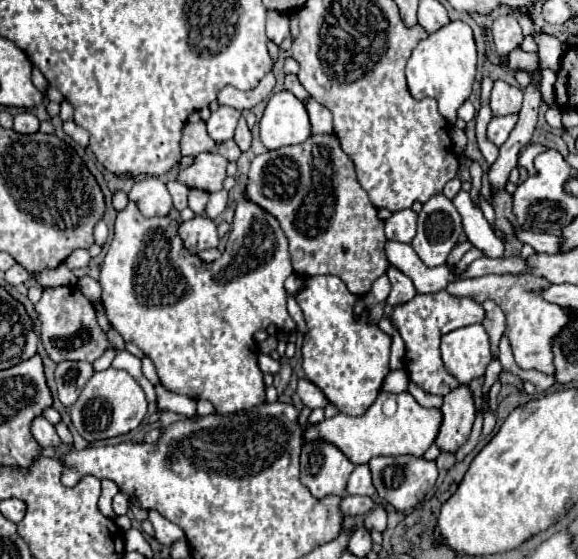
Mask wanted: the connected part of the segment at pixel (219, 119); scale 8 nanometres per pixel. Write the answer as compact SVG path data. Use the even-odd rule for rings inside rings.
M219 107L217 111L211 113L207 119L207 133L215 143L223 143L227 139L233 139L235 125L241 117L241 111L231 109L231 107Z

